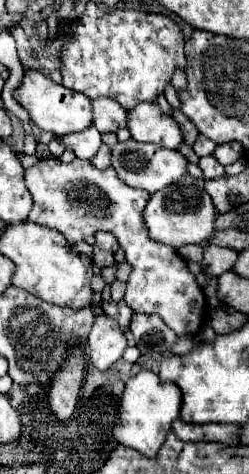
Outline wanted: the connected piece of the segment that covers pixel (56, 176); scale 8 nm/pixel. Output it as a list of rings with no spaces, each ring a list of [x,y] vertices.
[[[55,158],[37,162],[25,170],[25,182],[33,196],[33,210],[29,220],[35,224],[59,230],[69,244],[81,242],[95,232],[111,232],[125,250],[127,262],[133,266],[125,302],[141,314],[159,314],[161,320],[175,330],[177,336],[197,334],[205,322],[205,296],[195,276],[189,272],[185,260],[171,248],[149,238],[143,224],[143,206],[149,200],[145,190],[131,188],[119,182],[113,168],[97,170],[87,160],[73,160],[61,164]]]

